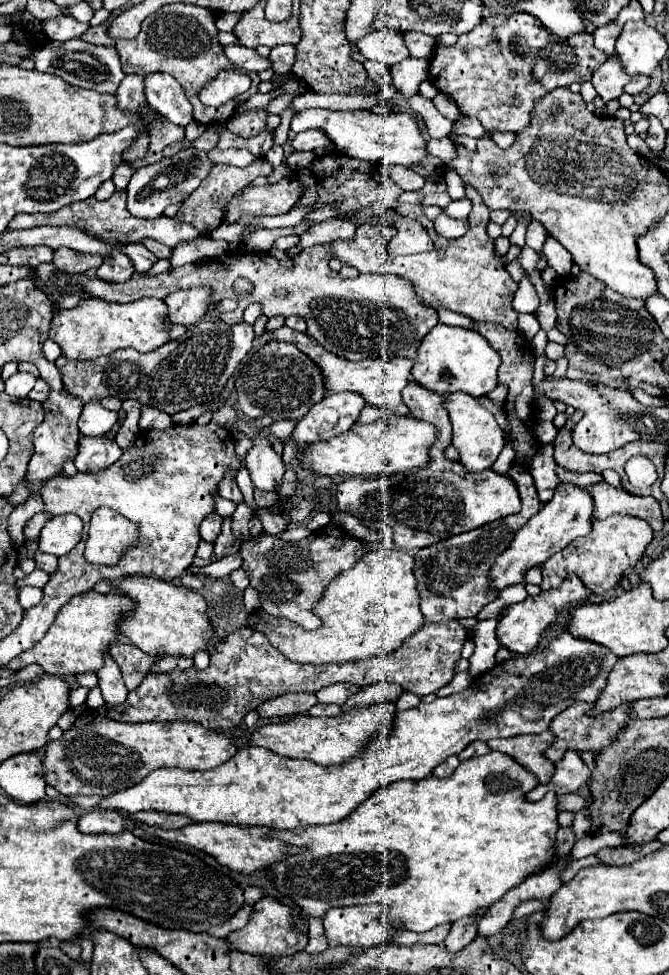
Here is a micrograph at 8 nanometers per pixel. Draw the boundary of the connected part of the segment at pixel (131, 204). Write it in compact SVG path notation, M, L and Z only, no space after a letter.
M183 150L173 158L161 158L157 164L143 166L133 174L127 186L127 210L137 218L157 218L169 204L185 200L199 186L209 170L211 164L207 164L207 156L203 150Z

